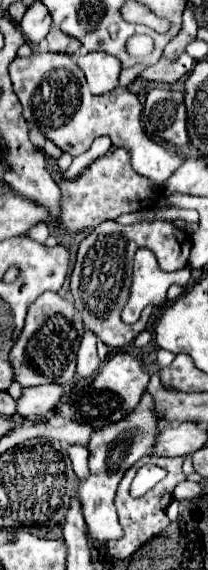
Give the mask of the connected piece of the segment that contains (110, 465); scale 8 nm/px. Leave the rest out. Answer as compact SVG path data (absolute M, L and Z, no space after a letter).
M145 392L133 414L93 432L91 442L89 442L91 476L87 480L81 480L79 498L81 498L81 506L83 506L83 516L87 522L87 532L95 540L109 542L109 540L117 540L123 534L119 520L117 520L115 504L113 504L115 490L117 490L117 484L123 478L125 470L131 468L145 454L151 454L151 448L157 438L157 424L159 422L157 422L157 412L153 412L153 400Z

